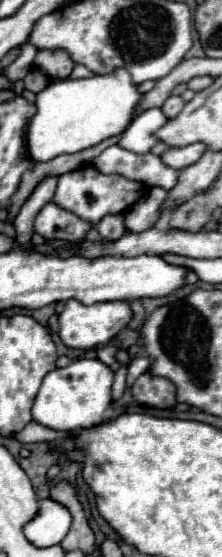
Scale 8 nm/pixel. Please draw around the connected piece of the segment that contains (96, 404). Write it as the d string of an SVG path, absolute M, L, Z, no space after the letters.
M79 359L63 369L53 369L45 375L33 405L33 419L57 431L81 431L101 423L105 409L111 403L111 369L97 359Z

